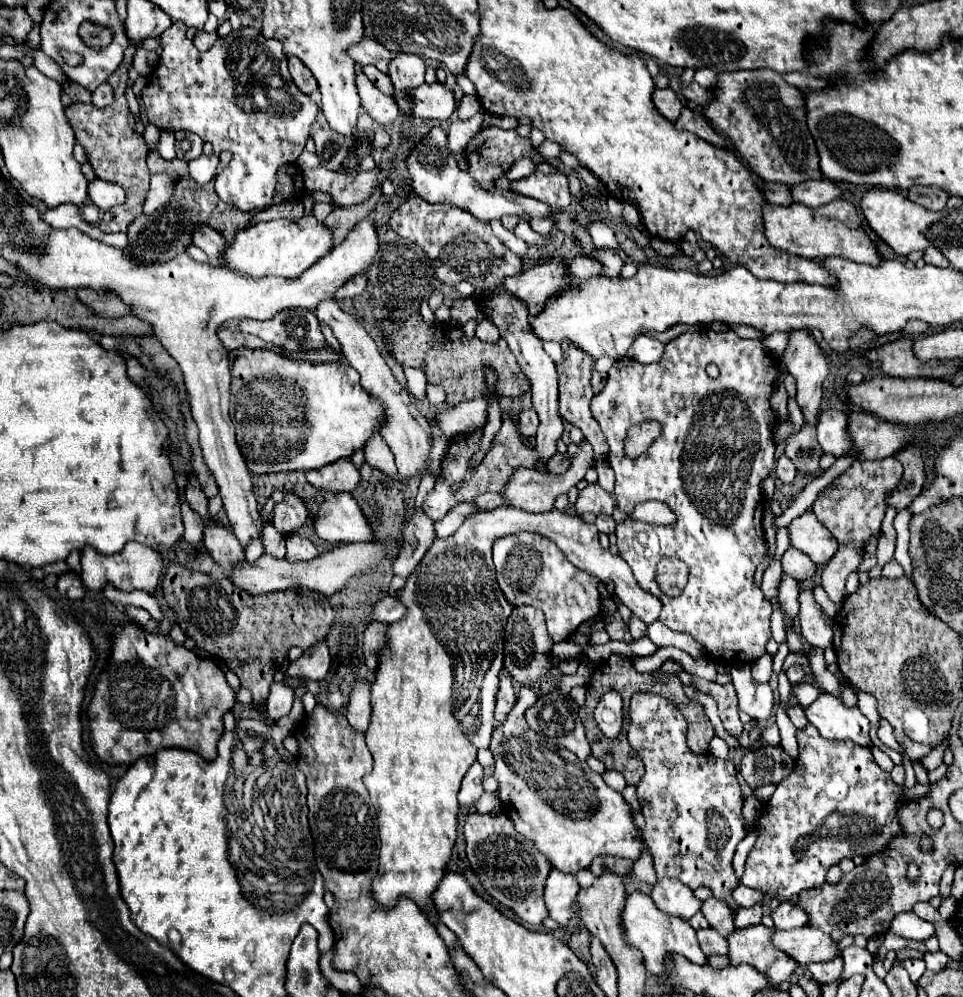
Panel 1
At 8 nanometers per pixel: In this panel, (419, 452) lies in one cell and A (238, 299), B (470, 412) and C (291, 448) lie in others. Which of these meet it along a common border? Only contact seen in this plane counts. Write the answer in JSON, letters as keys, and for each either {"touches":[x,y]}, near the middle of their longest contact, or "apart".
{"A":{"touches":[321,300]},"B":{"touches":[443,435]},"C":{"touches":[367,391]}}

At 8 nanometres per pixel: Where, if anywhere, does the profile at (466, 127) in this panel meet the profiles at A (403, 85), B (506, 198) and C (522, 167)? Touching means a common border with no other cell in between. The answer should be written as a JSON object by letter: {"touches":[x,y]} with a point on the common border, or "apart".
{"A":"apart","B":{"touches":[448,143]},"C":"apart"}

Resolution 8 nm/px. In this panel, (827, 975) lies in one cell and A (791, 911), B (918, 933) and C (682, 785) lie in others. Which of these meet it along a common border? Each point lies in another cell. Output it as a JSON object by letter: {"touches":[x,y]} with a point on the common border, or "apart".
{"A":"apart","B":"apart","C":"apart"}

